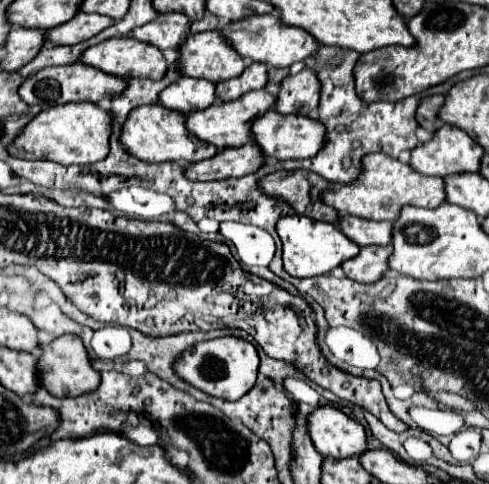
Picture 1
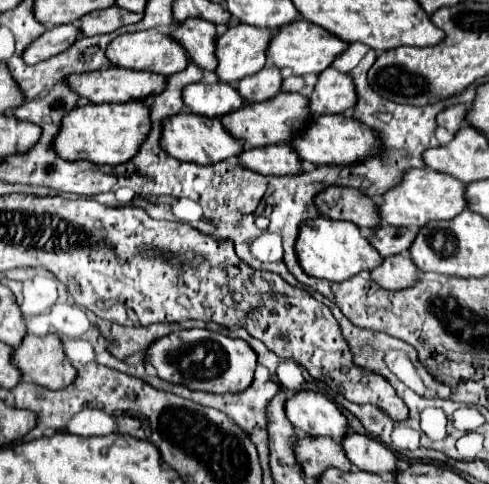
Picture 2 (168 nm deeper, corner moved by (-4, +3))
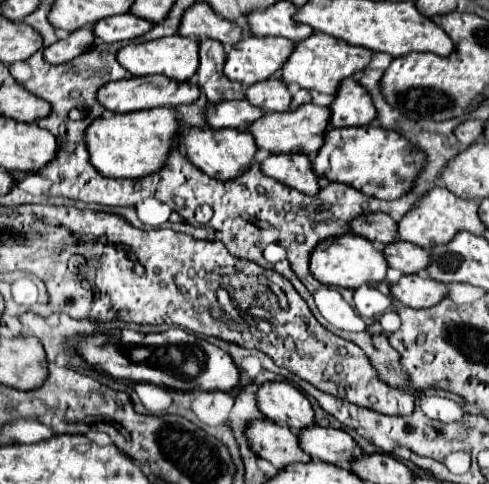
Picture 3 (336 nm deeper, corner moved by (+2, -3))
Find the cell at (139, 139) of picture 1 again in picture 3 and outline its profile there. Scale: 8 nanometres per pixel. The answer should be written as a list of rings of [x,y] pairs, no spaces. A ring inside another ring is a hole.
[[[192,127],[186,135],[184,135],[184,145],[186,145],[186,157],[190,163],[194,163],[200,171],[204,171],[206,175],[214,177],[214,179],[236,179],[238,175],[242,175],[242,171],[248,171],[254,155],[258,151],[254,137],[250,135],[250,131],[238,131],[238,129],[200,129],[200,127]]]

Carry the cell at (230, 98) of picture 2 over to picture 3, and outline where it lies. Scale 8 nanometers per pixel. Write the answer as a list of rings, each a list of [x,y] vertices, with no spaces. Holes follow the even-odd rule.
[[[222,101],[216,103],[214,115],[210,115],[210,105],[206,107],[206,123],[212,129],[250,129],[250,123],[258,117],[262,117],[266,111],[262,107],[254,107],[248,101]]]

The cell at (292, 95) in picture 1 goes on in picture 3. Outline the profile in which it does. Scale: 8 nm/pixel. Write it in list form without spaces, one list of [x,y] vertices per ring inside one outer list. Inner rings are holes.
[[[352,77],[342,81],[330,111],[332,127],[360,127],[370,125],[376,119],[376,107],[370,93]]]

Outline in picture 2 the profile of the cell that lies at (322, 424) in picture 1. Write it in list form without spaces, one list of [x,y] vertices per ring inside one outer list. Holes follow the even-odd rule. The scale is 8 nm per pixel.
[[[298,391],[286,401],[286,415],[298,433],[310,437],[332,437],[342,441],[348,435],[346,415],[324,395]]]

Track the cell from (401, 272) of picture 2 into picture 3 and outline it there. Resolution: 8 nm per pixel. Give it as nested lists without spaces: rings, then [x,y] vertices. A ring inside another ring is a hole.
[[[404,275],[392,285],[392,295],[406,307],[426,309],[440,303],[448,295],[448,289],[444,283],[438,283],[426,275]]]

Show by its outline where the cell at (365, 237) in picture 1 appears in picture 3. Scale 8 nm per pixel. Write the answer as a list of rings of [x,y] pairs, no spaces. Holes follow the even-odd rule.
[[[396,241],[396,243],[386,245],[384,255],[386,255],[388,265],[392,269],[402,271],[404,275],[422,273],[432,263],[430,251],[426,251],[422,247],[414,247],[412,243],[406,243],[406,241]]]

